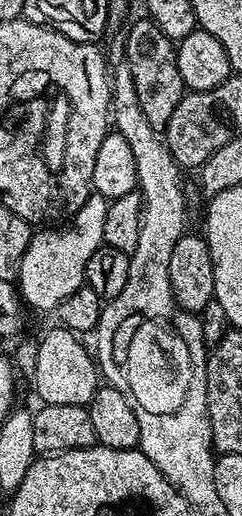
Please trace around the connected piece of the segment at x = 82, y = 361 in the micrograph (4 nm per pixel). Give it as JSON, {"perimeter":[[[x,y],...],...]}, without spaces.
{"perimeter":[[[65,328],[57,329],[50,331],[38,342],[37,366],[30,375],[31,381],[36,381],[36,394],[45,406],[50,404],[87,406],[98,389],[98,363],[90,353],[89,347],[87,350],[75,333]]]}

